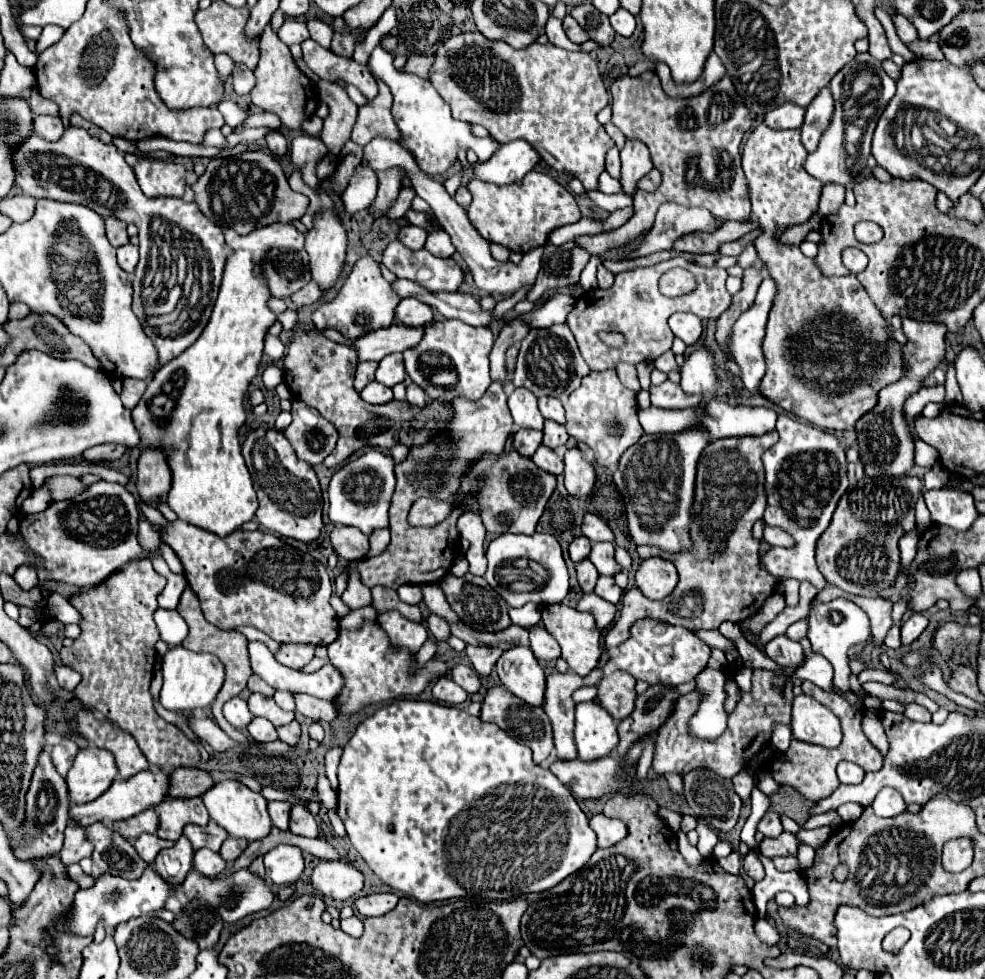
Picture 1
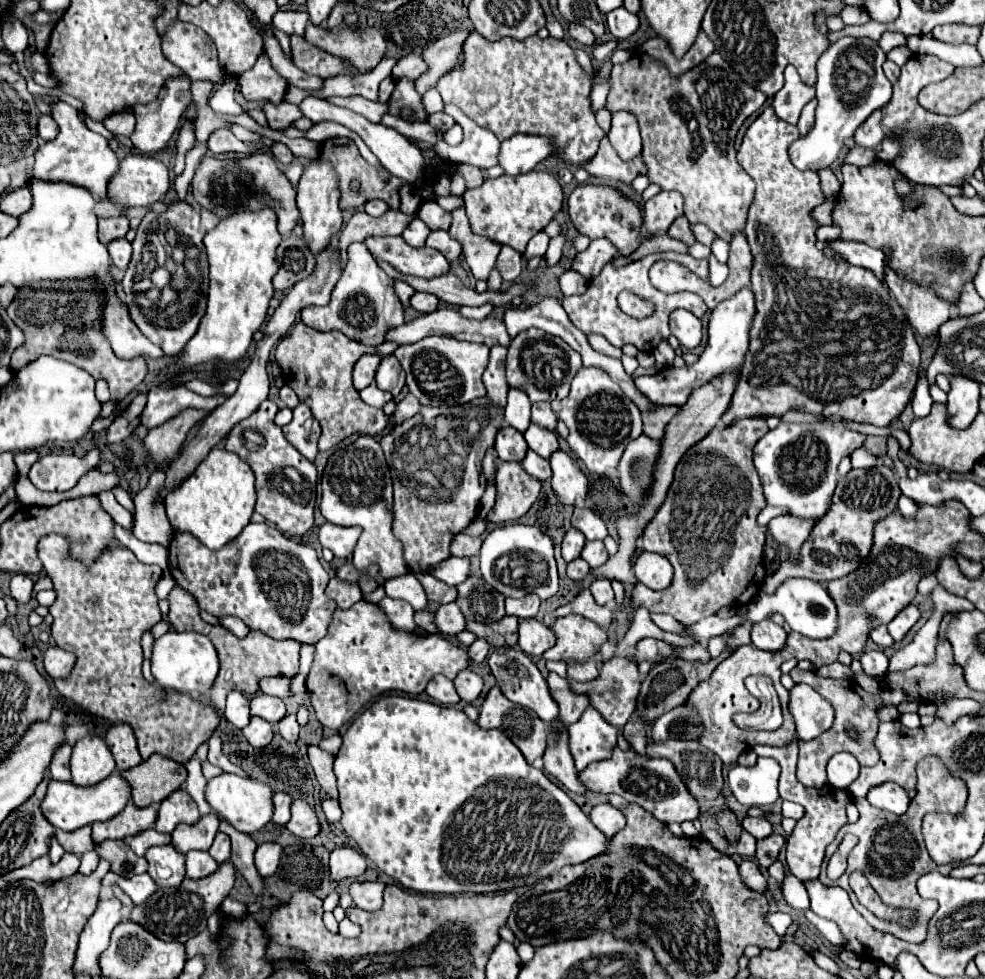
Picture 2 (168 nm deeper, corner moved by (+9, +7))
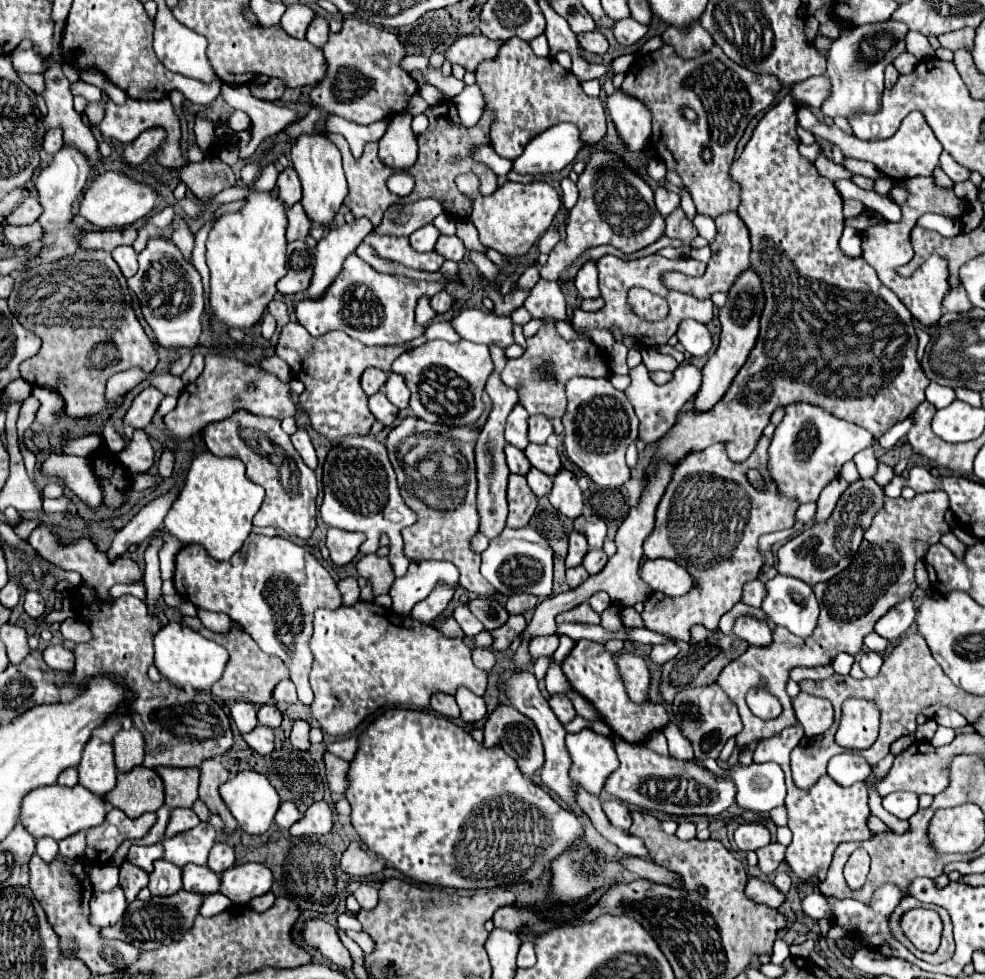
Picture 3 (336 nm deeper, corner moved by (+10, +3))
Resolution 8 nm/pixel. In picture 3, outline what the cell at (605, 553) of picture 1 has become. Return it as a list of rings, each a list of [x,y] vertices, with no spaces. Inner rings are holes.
[[[589,550],[583,558],[583,566],[589,574],[597,574],[607,564],[607,554],[603,550]]]

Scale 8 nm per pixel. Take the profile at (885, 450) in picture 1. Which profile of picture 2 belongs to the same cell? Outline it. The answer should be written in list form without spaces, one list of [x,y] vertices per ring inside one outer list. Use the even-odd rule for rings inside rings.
[[[884,250],[884,278],[890,292],[908,316],[908,322],[920,336],[932,336],[950,318],[950,302],[934,294],[932,288],[922,288],[914,280],[902,280],[888,264],[890,251]]]

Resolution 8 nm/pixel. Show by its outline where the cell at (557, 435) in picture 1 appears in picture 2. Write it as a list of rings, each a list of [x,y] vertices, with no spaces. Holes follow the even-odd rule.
[[[530,424],[530,428],[524,432],[524,440],[530,450],[534,450],[538,456],[546,460],[558,450],[558,436],[536,424]]]

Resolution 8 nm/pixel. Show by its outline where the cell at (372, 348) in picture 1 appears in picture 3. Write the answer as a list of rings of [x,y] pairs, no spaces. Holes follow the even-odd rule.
[[[463,310],[459,316],[451,320],[453,330],[469,342],[479,344],[495,344],[507,348],[513,344],[513,322],[509,316],[497,316],[485,310]]]

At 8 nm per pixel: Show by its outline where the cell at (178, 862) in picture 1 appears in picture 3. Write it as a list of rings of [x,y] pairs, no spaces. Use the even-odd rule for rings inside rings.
[[[157,860],[153,872],[149,874],[149,890],[153,896],[169,896],[183,888],[181,868],[169,864],[167,860]]]

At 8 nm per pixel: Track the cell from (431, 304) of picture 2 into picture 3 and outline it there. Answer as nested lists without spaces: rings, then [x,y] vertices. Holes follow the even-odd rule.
[[[441,290],[441,292],[437,292],[435,296],[429,298],[429,304],[431,304],[431,308],[435,312],[447,312],[451,308],[451,304],[453,304],[453,298],[445,290]]]

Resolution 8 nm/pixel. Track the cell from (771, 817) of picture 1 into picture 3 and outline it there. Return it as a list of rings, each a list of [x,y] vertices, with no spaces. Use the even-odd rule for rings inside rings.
[[[749,822],[749,824],[741,824],[735,830],[735,844],[739,850],[759,850],[763,846],[767,846],[771,842],[769,830],[759,824],[759,822]]]

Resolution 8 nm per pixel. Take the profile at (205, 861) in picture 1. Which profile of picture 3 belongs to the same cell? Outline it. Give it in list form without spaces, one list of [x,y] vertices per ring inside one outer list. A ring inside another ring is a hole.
[[[187,864],[183,868],[183,888],[199,894],[213,894],[221,886],[221,876],[211,872],[209,866]]]

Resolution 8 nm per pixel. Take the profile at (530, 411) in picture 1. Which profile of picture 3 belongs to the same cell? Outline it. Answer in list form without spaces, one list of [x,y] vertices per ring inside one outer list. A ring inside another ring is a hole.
[[[517,404],[507,418],[505,440],[509,444],[517,446],[519,450],[525,450],[525,446],[529,444],[529,440],[527,440],[527,418],[529,418],[529,414],[525,412],[525,408],[521,408],[521,404]]]

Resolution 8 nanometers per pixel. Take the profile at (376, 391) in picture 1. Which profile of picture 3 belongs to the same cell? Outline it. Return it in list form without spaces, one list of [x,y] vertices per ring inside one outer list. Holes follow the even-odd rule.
[[[383,390],[375,392],[373,396],[369,396],[369,410],[371,410],[371,414],[373,414],[379,422],[383,422],[387,428],[393,424],[395,416],[397,416],[397,412],[399,412],[399,410],[387,400],[387,396],[385,396]]]

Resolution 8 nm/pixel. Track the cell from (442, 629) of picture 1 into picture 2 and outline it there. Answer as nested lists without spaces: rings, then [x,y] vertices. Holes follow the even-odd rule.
[[[446,604],[446,606],[440,606],[436,612],[436,626],[438,626],[440,634],[452,638],[464,630],[466,618],[456,604]]]

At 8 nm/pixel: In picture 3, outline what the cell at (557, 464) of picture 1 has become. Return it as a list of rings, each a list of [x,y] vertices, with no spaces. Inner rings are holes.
[[[529,468],[527,472],[527,482],[531,486],[531,490],[535,492],[535,496],[545,496],[551,492],[551,476],[547,476],[545,472],[537,470],[537,468]]]

